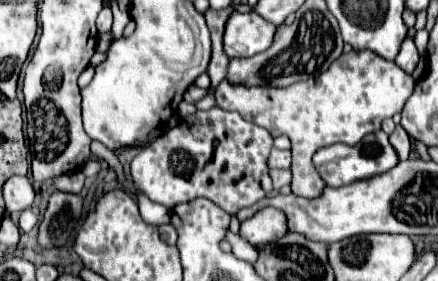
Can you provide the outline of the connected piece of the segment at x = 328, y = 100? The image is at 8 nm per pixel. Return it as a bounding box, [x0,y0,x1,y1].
[215,50,415,198]

